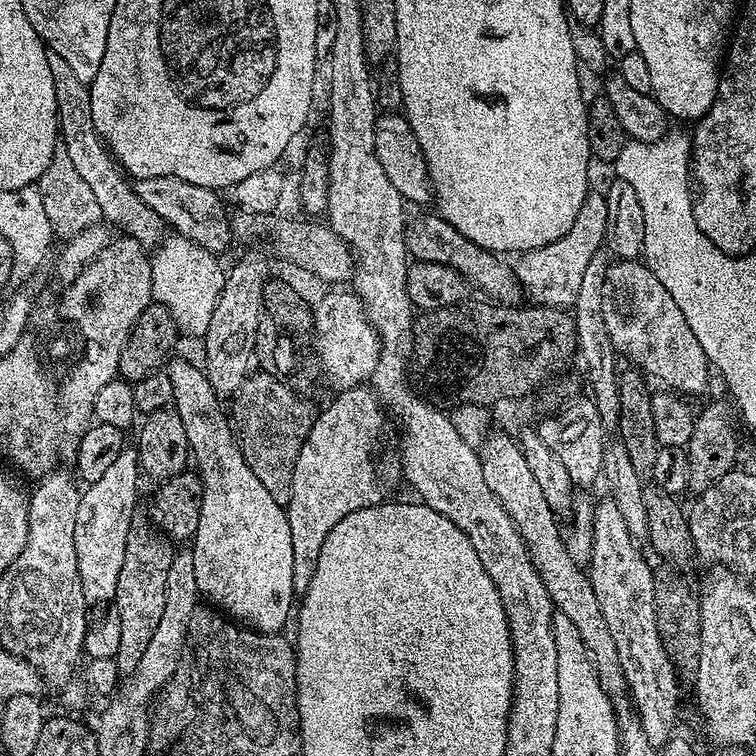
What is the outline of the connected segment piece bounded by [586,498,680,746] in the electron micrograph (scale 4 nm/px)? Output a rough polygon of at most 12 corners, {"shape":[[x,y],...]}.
{"shape":[[611,498],[591,509],[594,586],[646,738],[672,739],[680,688],[654,568]]}

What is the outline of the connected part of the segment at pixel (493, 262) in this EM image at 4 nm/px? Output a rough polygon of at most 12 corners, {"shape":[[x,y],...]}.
{"shape":[[439,214],[406,228],[410,257],[445,264],[508,306],[517,273]]}

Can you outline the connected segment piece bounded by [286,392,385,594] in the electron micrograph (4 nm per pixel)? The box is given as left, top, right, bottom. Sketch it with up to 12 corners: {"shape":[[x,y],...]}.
{"shape":[[349,392],[294,462],[294,593],[346,514],[385,499],[380,415]]}

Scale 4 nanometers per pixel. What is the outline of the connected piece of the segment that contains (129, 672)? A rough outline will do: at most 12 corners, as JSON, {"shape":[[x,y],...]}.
{"shape":[[133,527],[114,610],[114,659],[135,677],[166,610],[167,535]]}

